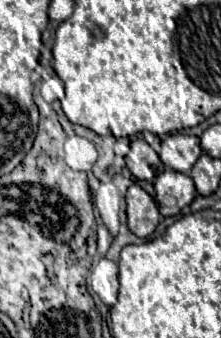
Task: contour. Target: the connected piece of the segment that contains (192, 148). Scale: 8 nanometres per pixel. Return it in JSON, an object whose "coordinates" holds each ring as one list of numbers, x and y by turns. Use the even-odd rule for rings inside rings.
{"coordinates":[[172,134,170,138,162,140,160,148,160,160,182,174,190,174,194,162,202,154,200,148,200,138,196,136,186,136,186,134]]}

